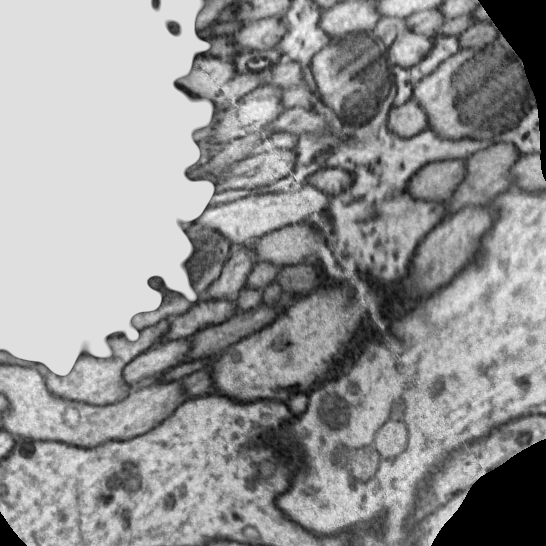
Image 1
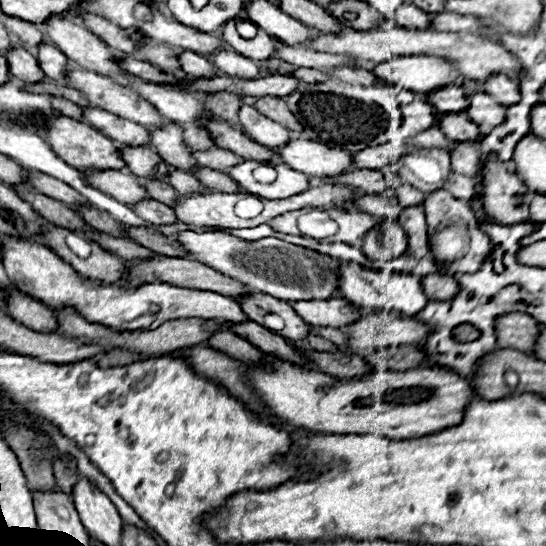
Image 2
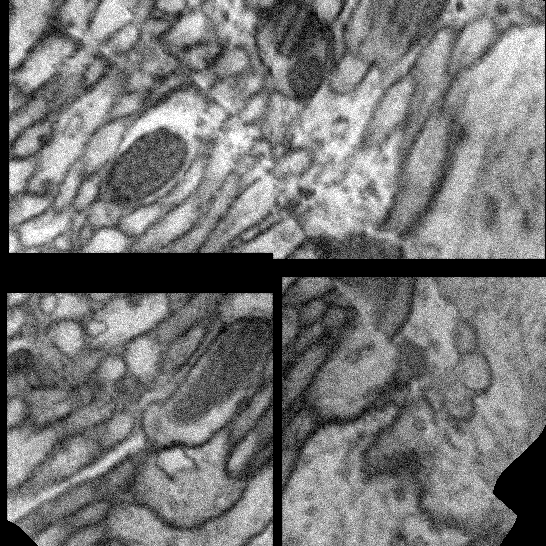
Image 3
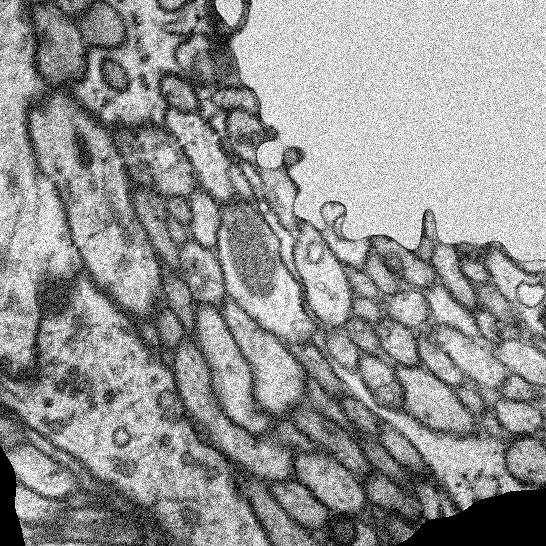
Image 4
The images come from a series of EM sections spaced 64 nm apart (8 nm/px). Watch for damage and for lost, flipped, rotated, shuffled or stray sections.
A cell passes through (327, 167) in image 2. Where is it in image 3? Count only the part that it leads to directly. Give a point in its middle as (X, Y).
(133, 224)

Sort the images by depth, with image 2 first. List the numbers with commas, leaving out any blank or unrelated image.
2, 4, 1, 3

